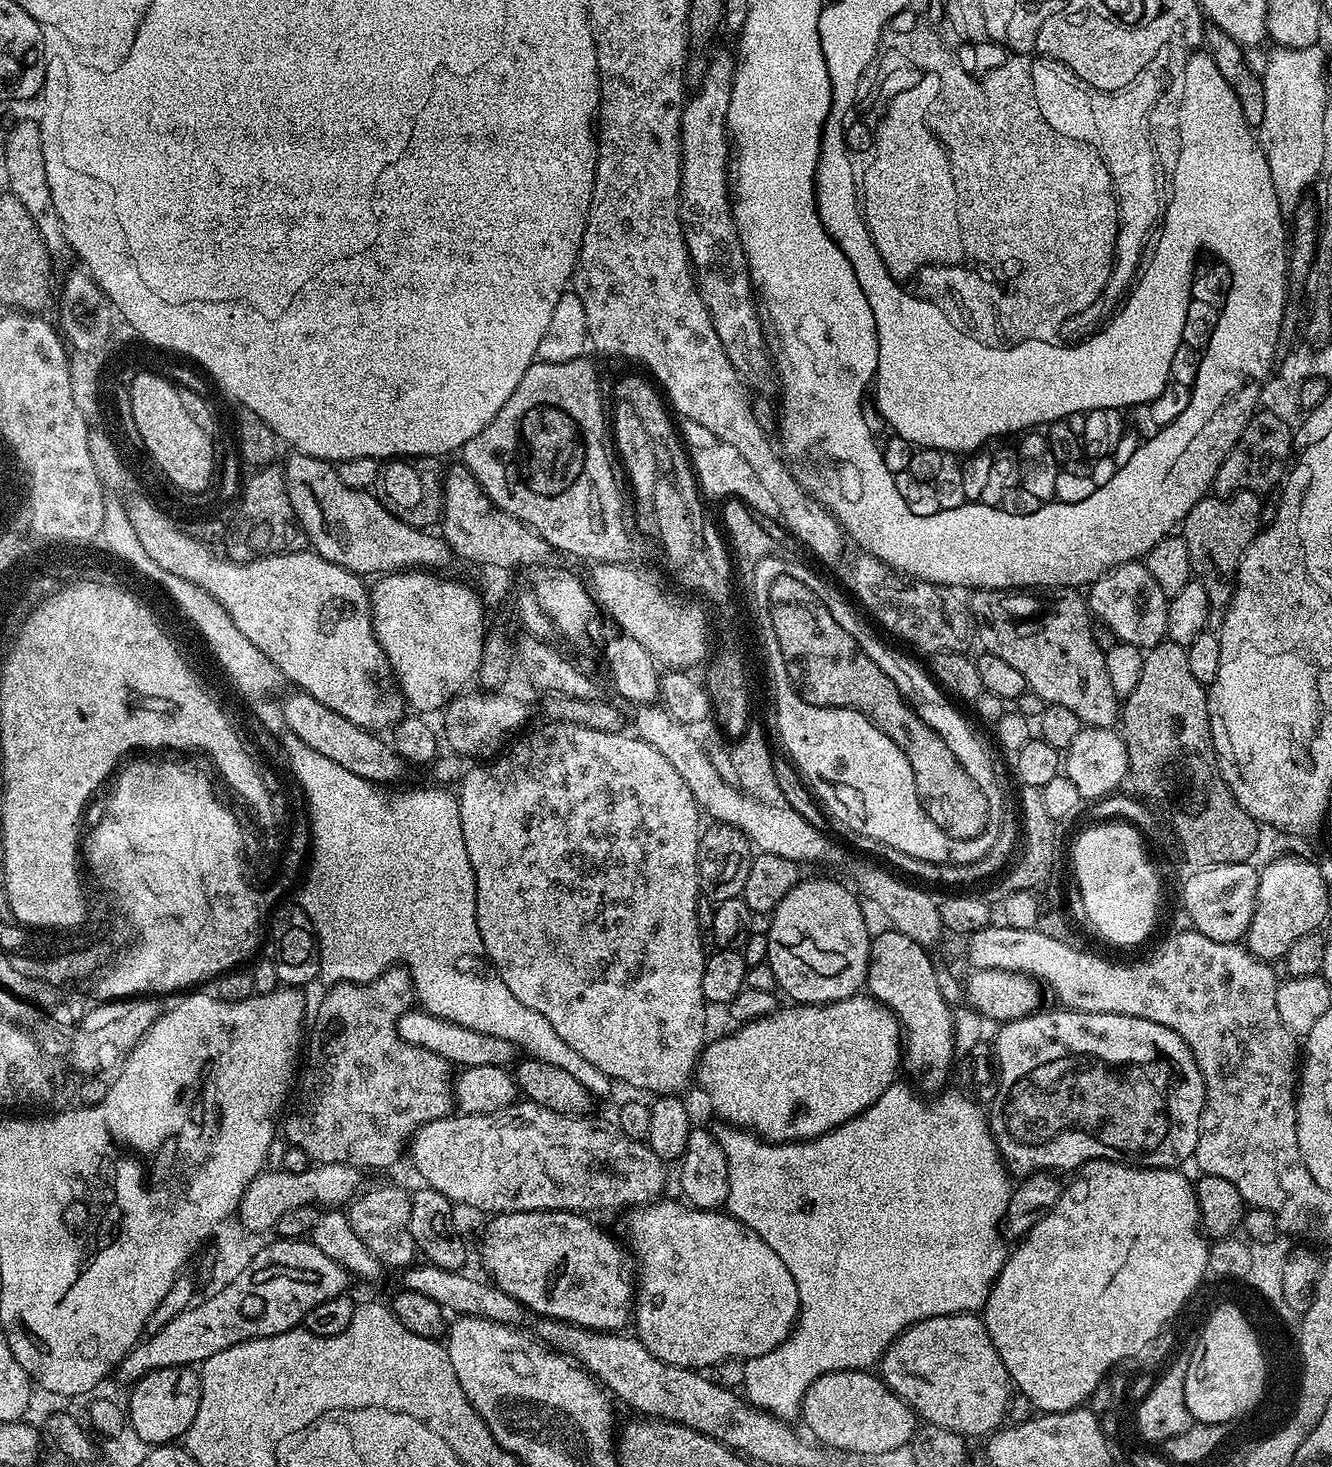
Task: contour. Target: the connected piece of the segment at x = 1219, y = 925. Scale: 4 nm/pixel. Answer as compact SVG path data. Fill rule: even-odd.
M1251 863L1223 864L1222 866L1210 866L1209 868L1197 868L1191 874L1192 877L1184 884L1184 902L1182 908L1189 912L1193 919L1195 931L1201 932L1206 938L1223 944L1234 944L1243 941L1248 934L1250 918L1254 914L1256 895L1258 894L1259 871Z

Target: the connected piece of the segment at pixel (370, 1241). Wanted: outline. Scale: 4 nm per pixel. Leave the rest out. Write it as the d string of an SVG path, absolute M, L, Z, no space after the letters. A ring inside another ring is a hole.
M372 1184L369 1188L361 1187L347 1205L346 1213L350 1226L385 1269L404 1270L417 1259L418 1249L410 1230L411 1205L409 1193L404 1193L396 1184Z

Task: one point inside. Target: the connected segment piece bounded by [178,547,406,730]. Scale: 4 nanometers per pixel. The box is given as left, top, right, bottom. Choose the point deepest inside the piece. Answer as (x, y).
(313, 619)

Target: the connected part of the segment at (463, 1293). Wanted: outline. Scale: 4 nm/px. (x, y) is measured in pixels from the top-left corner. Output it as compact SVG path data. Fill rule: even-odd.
M416 1262L403 1273L404 1288L414 1290L418 1294L426 1294L426 1298L434 1298L438 1306L449 1313L459 1316L484 1316L499 1324L519 1325L522 1306L510 1294L489 1282L487 1279L475 1280L472 1276L464 1276L463 1271L451 1272L427 1262Z

